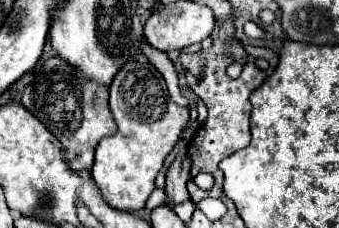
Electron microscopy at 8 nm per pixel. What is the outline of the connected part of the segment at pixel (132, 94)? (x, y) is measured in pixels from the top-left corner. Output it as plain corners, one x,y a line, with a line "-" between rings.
129,62
117,72
109,88
109,108
119,130
115,136
99,142
91,176
109,206
135,212
145,208
156,187
155,179
165,156
173,150
189,122
189,108
181,108
169,98
165,80
155,66
139,62

